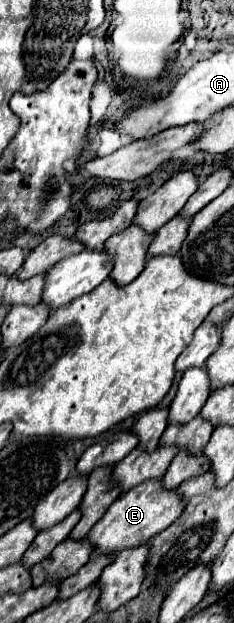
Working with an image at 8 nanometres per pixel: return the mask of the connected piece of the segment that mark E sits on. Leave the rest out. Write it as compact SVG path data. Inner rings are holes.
M160 478L158 480L144 480L142 484L126 490L118 500L114 500L110 504L106 514L88 532L88 540L100 552L120 552L126 548L140 546L142 542L148 542L158 532L166 530L168 524L172 524L182 514L184 504L186 502L178 494L178 490L164 492L164 488L160 488Z

